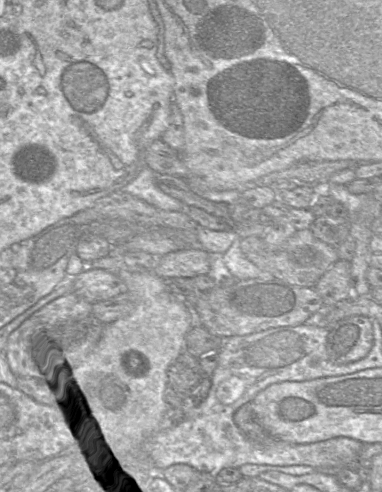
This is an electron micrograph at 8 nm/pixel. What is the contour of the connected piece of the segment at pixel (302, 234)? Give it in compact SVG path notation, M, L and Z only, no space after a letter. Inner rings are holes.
M309 229L297 230L277 251L270 250L258 236L241 238L240 248L246 258L263 272L286 283L307 288L314 288L322 275L339 260L335 247L316 238Z

